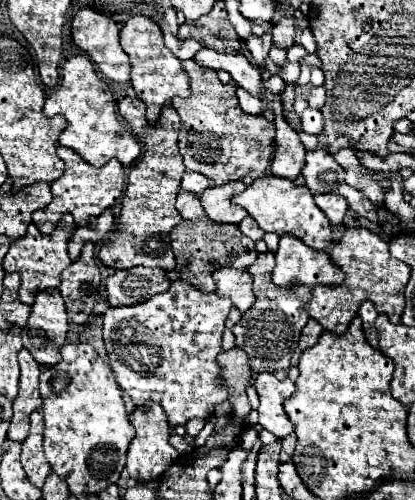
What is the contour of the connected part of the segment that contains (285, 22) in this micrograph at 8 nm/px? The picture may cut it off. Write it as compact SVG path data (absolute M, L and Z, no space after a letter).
M282 16L280 24L274 26L274 44L280 48L290 48L294 44L294 18Z

